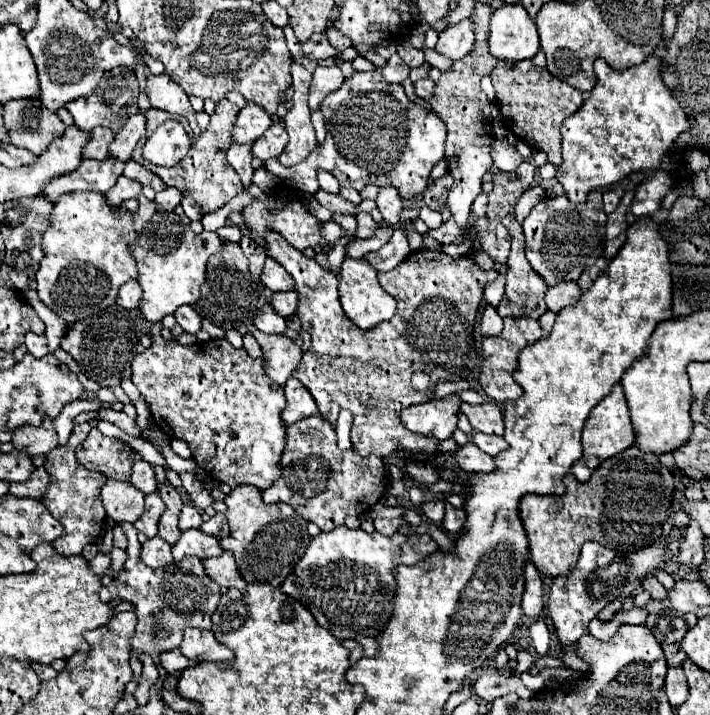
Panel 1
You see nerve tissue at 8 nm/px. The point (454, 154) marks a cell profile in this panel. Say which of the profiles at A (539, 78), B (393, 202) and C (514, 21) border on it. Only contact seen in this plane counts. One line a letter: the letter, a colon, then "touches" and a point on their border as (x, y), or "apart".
A: touches (494, 66)
B: apart
C: touches (488, 37)

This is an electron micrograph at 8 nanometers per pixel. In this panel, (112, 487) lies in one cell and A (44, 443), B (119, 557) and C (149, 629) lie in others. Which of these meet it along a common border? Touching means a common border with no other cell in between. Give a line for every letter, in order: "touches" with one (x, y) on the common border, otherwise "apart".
A: apart
B: apart
C: touches (125, 522)

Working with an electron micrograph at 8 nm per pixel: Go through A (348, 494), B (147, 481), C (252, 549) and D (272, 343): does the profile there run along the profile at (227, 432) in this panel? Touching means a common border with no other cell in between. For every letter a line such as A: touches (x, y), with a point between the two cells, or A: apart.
A: touches (279, 460)
B: apart
C: touches (248, 484)
D: touches (268, 374)

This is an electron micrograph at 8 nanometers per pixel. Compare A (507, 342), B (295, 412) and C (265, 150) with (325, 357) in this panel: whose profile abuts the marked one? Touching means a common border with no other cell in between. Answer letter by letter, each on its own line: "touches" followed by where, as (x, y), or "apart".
A: touches (480, 366)
B: touches (308, 391)
C: apart

